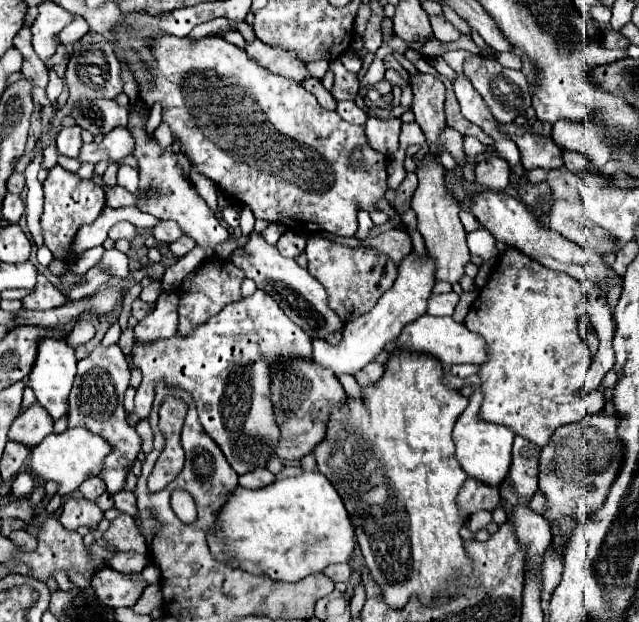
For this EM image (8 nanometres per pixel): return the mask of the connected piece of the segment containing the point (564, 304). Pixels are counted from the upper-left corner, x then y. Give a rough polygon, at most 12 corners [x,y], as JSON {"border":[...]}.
{"border":[[500,253],[464,319],[480,417],[544,447],[600,411],[578,279]]}

